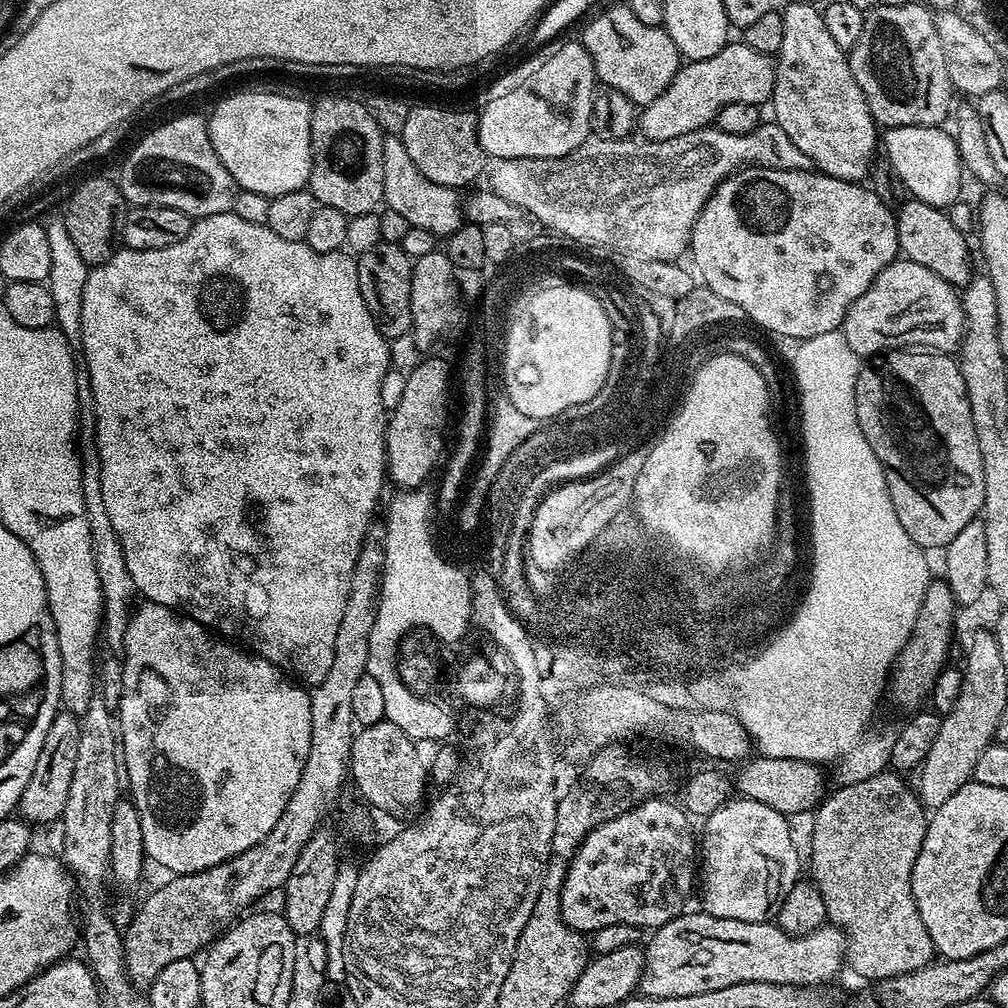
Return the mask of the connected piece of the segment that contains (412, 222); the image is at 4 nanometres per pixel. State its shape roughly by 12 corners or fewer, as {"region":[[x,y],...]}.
{"region":[[399,135],[381,143],[383,203],[447,238],[462,223],[457,189],[430,182]]}

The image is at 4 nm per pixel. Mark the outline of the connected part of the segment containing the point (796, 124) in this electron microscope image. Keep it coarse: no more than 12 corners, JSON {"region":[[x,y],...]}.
{"region":[[812,4],[782,8],[774,123],[863,181],[878,125]]}

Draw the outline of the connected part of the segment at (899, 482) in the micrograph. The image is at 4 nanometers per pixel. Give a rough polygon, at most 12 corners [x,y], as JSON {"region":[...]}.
{"region":[[960,365],[861,367],[858,426],[906,534],[943,550],[984,506]]}

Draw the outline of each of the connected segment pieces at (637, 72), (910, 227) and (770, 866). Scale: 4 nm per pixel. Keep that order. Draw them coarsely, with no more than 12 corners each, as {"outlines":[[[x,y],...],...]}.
{"outlines":[[[608,8],[584,28],[597,81],[645,106],[682,65],[663,27]],[[915,198],[895,218],[903,259],[953,286],[972,279],[969,237]],[[705,817],[701,909],[767,921],[801,875],[787,817]]]}

